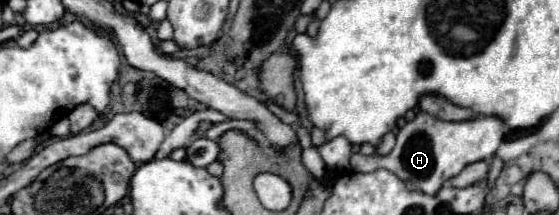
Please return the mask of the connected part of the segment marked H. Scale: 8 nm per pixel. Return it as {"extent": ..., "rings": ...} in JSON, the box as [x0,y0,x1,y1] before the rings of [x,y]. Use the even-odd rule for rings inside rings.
{"extent":[351,113,503,195],"rings":[[[417,113],[417,117],[397,133],[397,143],[389,155],[361,155],[355,153],[351,157],[351,169],[369,173],[379,167],[391,171],[407,185],[413,185],[417,191],[421,189],[427,195],[435,195],[439,187],[449,181],[451,177],[459,175],[463,167],[475,161],[487,161],[495,155],[497,147],[503,141],[501,121],[497,117],[479,117],[471,121],[441,121],[437,117],[431,117],[429,113]]]}

